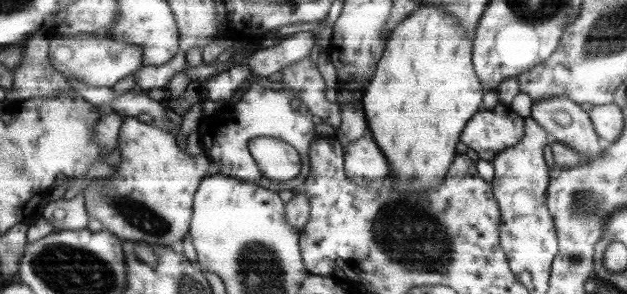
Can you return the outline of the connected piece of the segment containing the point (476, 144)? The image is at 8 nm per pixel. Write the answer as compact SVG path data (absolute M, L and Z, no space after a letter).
M498 102L491 110L485 108L481 112L476 112L471 122L461 131L460 140L469 149L476 151L480 159L490 160L497 153L505 151L506 148L519 144L523 135L524 118L517 115L510 105Z

